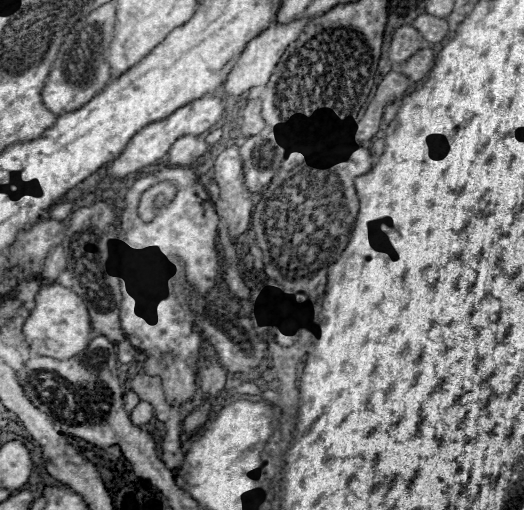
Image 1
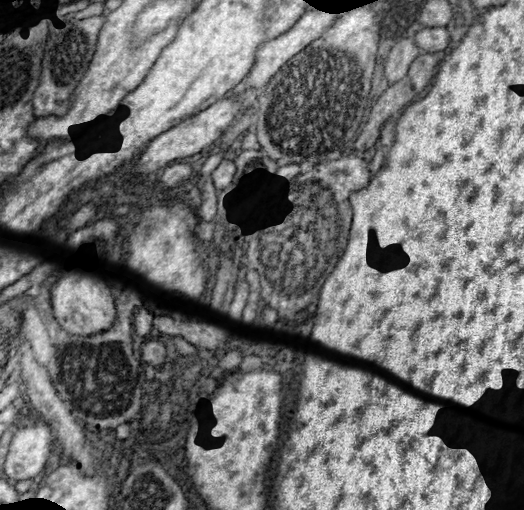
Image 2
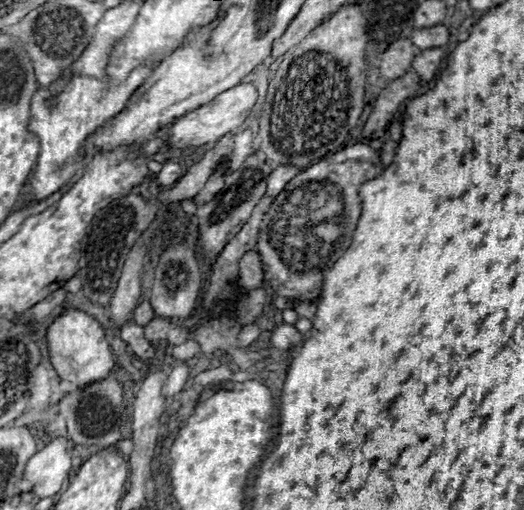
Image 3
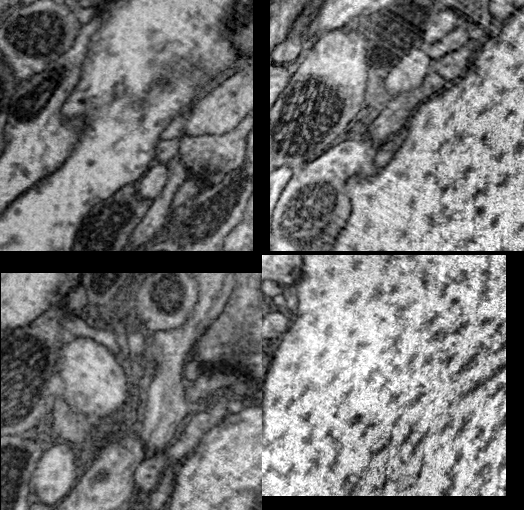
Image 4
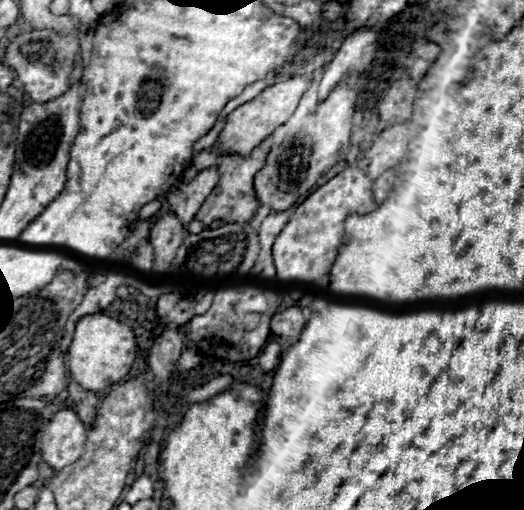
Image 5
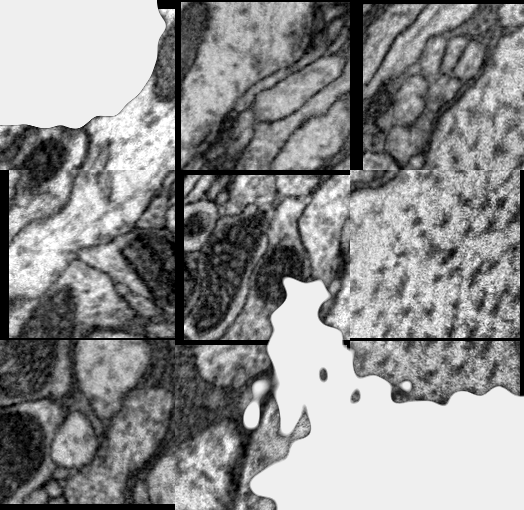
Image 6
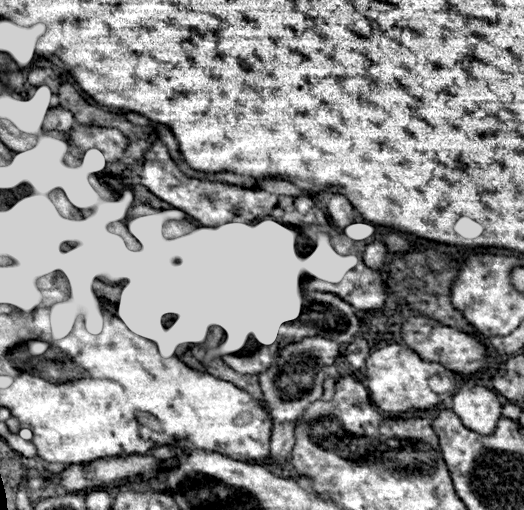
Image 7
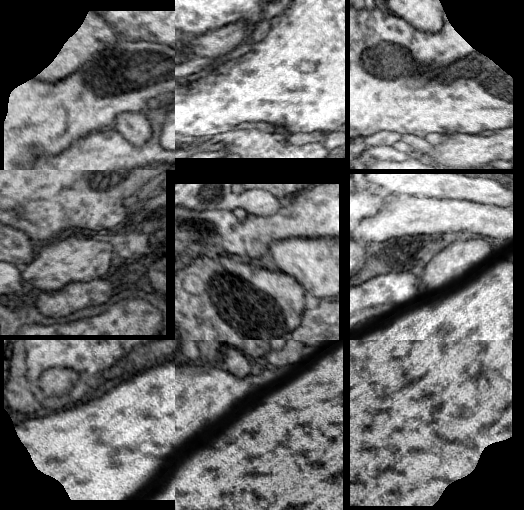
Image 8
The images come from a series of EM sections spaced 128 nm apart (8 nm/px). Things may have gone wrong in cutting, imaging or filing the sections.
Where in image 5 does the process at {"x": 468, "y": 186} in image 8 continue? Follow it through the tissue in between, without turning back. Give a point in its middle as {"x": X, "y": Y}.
{"x": 256, "y": 121}

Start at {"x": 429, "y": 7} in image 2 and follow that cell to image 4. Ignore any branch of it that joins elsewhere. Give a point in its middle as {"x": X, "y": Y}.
{"x": 440, "y": 25}

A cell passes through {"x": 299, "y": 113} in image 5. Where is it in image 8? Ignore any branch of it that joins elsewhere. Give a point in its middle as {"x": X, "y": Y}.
{"x": 321, "y": 269}

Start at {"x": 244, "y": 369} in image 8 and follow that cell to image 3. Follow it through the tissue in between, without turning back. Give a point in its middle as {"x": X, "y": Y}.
{"x": 285, "y": 336}

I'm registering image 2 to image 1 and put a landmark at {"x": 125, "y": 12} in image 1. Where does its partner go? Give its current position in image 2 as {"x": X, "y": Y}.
{"x": 119, "y": 26}

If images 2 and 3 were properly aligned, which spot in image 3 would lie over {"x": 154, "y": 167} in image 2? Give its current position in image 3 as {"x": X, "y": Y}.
{"x": 159, "y": 154}

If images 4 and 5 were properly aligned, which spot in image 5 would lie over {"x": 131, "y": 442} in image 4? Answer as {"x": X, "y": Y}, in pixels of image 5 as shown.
{"x": 127, "y": 406}

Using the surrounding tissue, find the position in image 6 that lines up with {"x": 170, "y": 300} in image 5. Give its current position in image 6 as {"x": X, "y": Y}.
{"x": 193, "y": 320}

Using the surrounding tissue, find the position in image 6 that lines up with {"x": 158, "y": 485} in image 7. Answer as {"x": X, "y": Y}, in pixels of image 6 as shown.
{"x": 51, "y": 139}

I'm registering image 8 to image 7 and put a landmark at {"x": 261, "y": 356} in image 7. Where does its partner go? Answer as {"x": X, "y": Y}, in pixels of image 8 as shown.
{"x": 188, "y": 188}

